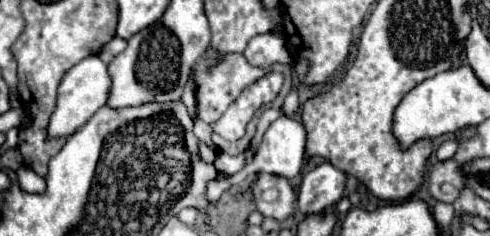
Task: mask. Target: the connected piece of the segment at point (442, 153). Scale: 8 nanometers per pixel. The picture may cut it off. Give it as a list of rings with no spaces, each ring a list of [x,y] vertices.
[[[444,141],[436,151],[436,159],[438,161],[446,161],[456,153],[456,149],[458,149],[458,141]]]

